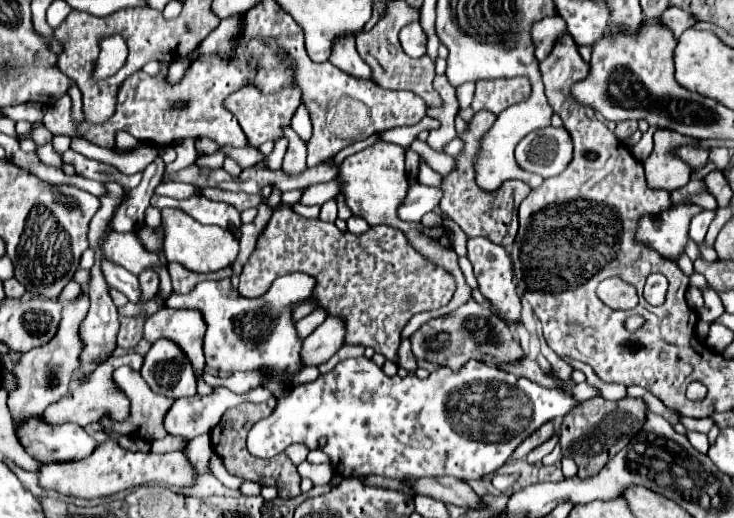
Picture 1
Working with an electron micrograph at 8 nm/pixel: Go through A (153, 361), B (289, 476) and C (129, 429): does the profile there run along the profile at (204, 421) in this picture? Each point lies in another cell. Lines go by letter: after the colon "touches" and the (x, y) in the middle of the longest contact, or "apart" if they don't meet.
A: touches (185, 396)
B: touches (234, 406)
C: touches (165, 413)

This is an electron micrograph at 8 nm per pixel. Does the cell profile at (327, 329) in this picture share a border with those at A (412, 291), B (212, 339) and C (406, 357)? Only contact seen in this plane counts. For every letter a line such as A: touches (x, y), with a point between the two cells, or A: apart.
A: touches (344, 324)
B: touches (301, 354)
C: apart

